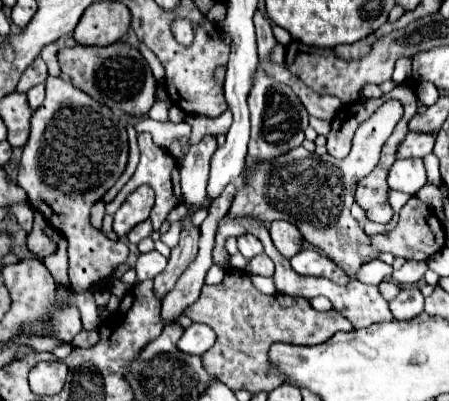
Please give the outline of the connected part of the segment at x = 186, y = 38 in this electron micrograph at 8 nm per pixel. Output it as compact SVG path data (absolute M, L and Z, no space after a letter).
M174 19L172 21L172 33L174 33L174 39L184 47L192 45L192 41L194 41L194 31L192 31L190 19Z

